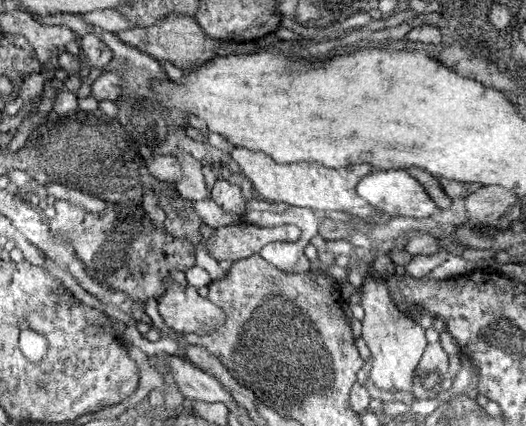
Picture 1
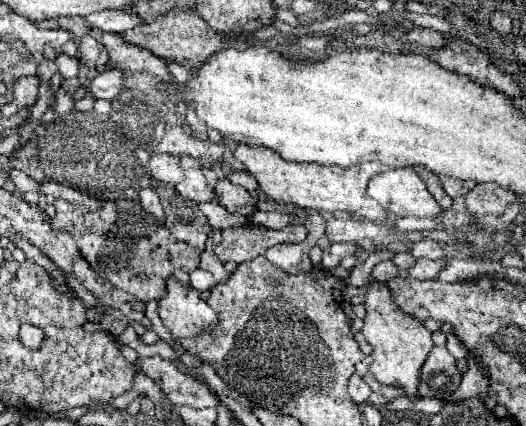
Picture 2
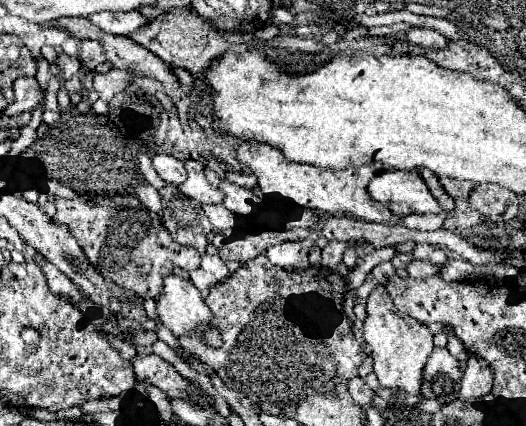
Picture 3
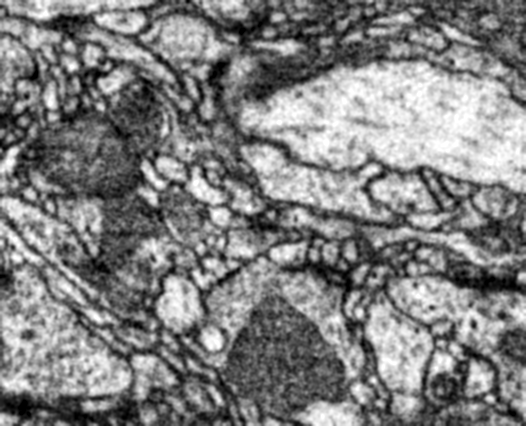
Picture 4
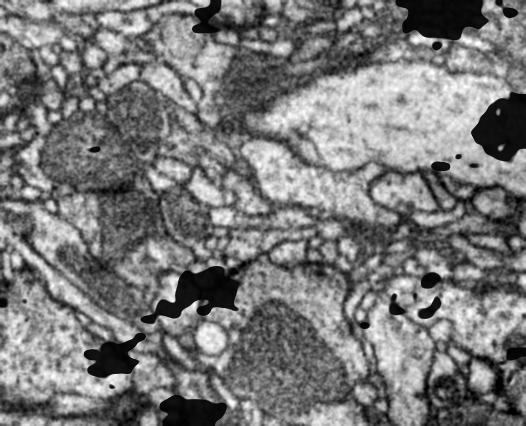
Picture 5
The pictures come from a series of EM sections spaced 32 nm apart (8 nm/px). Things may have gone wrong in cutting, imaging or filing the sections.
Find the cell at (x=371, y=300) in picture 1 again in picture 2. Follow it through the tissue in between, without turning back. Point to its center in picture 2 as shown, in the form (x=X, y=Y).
(x=400, y=343)

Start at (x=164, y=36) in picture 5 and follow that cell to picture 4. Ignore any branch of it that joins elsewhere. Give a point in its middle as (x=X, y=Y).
(x=188, y=43)

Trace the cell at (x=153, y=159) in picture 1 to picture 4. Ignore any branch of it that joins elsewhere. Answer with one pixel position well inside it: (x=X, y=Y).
(x=169, y=167)

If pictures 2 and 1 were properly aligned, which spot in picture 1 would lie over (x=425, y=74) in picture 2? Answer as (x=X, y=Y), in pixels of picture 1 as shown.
(x=425, y=73)

